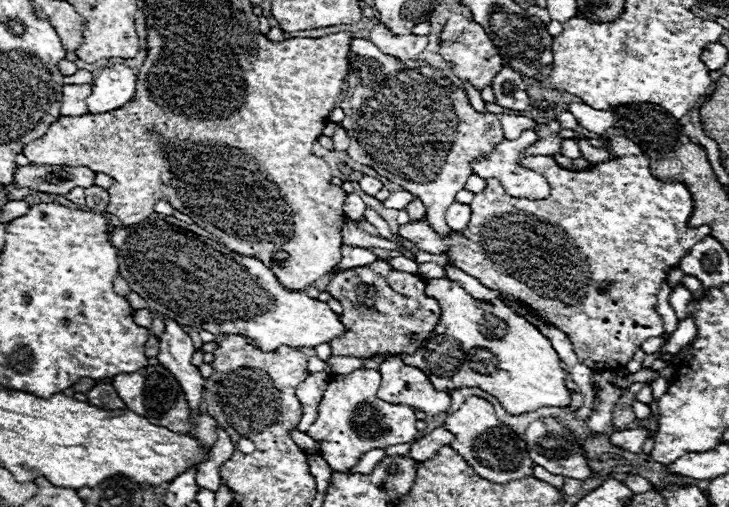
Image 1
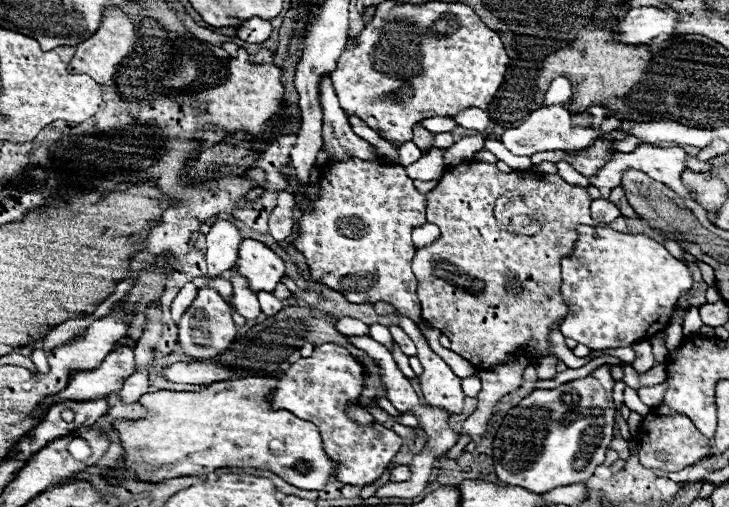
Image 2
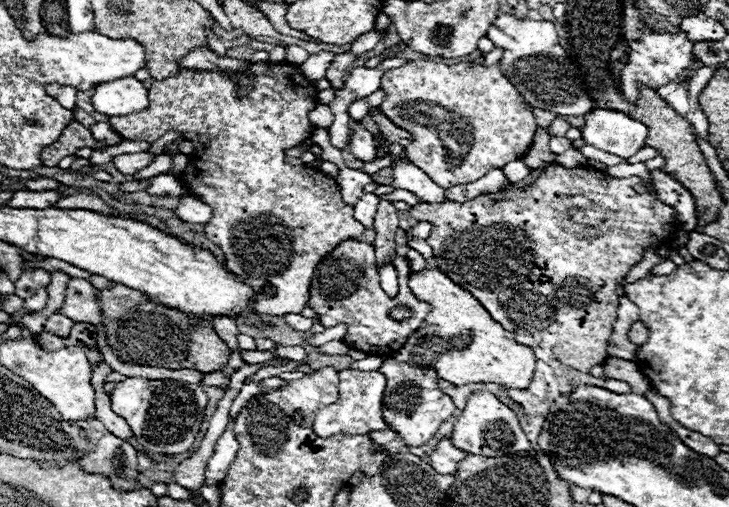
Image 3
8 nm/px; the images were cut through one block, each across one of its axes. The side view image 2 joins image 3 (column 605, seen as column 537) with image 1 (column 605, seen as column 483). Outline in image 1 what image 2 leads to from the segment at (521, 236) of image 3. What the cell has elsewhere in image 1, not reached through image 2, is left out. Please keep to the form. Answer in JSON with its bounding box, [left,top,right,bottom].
[398,156,710,370]

